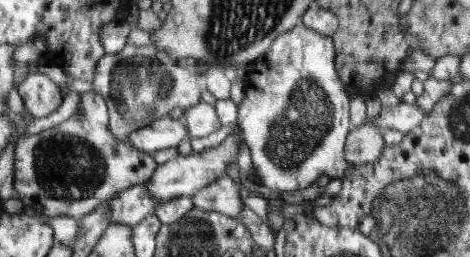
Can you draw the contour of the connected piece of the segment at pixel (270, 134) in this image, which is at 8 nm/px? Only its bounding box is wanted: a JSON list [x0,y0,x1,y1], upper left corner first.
[237,21,349,193]

